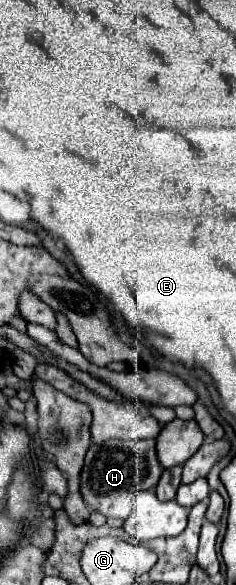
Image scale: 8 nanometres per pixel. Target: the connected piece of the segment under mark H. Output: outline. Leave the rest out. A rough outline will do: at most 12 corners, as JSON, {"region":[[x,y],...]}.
{"region":[[155,440],[87,450],[81,496],[125,520],[163,468]]}

